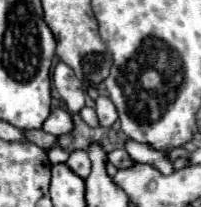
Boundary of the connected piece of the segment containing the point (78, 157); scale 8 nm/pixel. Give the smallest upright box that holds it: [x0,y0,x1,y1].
[67,150,91,178]

